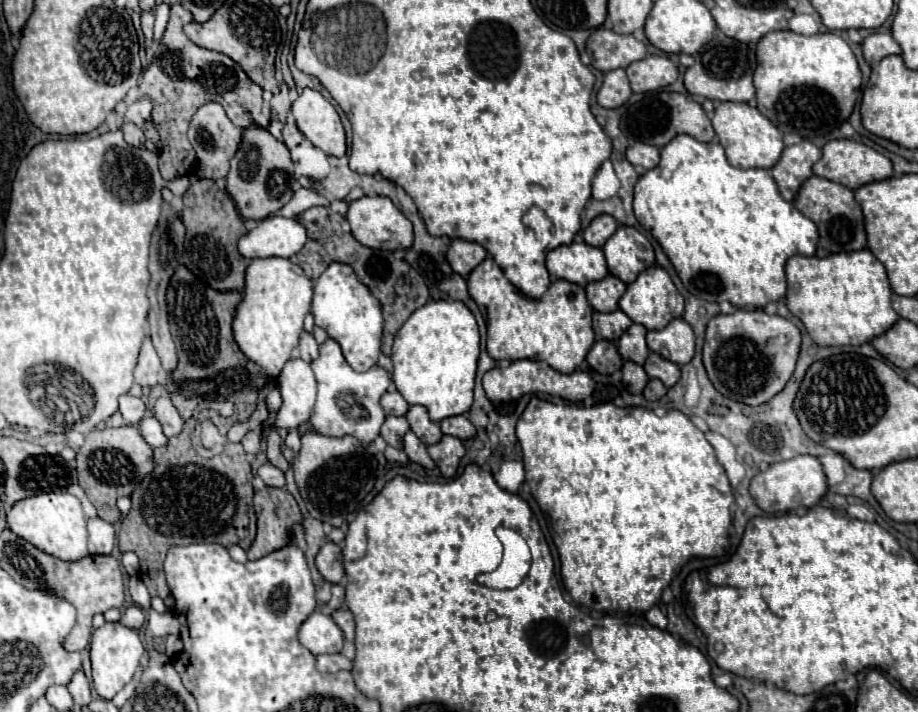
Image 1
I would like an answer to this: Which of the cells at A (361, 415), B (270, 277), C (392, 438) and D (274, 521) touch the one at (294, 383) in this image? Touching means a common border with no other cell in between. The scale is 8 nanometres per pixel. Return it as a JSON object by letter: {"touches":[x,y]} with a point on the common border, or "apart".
{"A":{"touches":[316,392]},"B":{"touches":[283,365]},"C":"apart","D":"apart"}

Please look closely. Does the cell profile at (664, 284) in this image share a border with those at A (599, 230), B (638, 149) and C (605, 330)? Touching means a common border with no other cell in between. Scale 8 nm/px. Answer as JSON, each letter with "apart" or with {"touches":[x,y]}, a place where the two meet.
{"A":"apart","B":"apart","C":{"touches":[626,314]}}

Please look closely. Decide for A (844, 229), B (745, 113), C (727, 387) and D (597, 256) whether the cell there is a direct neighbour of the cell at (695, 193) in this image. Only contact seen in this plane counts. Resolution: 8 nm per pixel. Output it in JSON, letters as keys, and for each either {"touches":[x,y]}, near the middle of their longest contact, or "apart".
{"A":{"touches":[813,222]},"B":{"touches":[736,166]},"C":{"touches":[749,308]},"D":"apart"}

